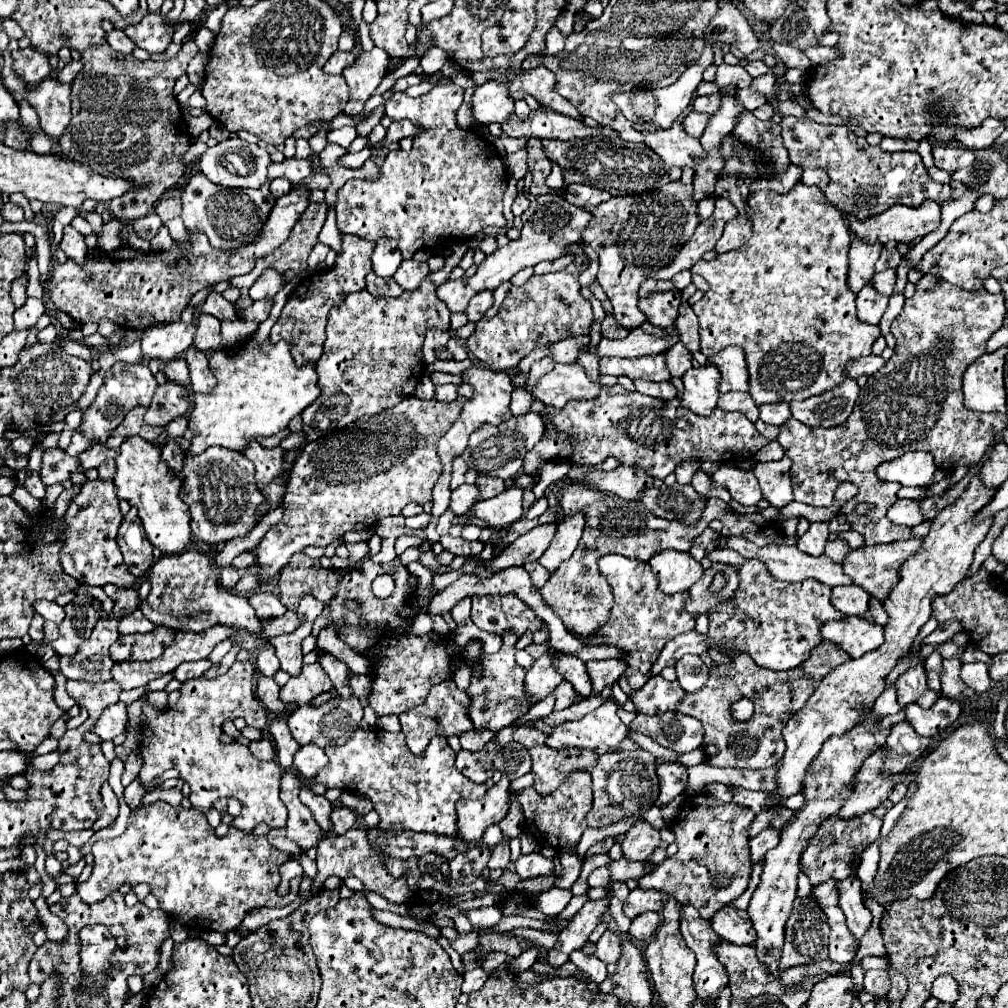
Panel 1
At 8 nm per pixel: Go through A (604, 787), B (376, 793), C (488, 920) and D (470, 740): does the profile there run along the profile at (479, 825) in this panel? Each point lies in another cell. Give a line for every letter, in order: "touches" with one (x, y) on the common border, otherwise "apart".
A: apart
B: touches (456, 809)
C: apart
D: apart

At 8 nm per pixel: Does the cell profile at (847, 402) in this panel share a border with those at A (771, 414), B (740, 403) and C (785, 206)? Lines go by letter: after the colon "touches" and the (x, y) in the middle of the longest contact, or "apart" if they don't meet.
A: touches (790, 410)
B: apart
C: touches (814, 395)

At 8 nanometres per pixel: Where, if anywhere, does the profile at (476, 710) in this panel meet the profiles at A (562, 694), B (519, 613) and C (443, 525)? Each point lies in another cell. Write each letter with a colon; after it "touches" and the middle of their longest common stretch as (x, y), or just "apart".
A: apart
B: touches (512, 631)
C: apart

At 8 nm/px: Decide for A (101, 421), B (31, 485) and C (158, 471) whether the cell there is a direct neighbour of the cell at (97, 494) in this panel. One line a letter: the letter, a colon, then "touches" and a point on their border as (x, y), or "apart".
A: apart
B: apart
C: touches (115, 490)

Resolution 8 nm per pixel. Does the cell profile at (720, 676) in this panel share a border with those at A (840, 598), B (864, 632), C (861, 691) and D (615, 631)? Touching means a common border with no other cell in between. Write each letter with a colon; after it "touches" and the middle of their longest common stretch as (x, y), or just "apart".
A: apart
B: touches (839, 646)
C: touches (801, 707)
D: touches (644, 684)

